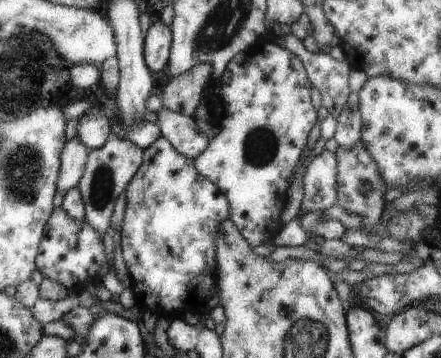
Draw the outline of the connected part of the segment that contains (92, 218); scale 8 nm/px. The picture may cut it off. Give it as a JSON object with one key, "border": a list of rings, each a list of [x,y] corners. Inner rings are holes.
{"border":[[[113,130],[108,135],[108,140],[99,149],[90,150],[84,174],[77,187],[80,189],[85,204],[85,221],[96,229],[97,235],[100,235],[101,239],[110,228],[110,217],[114,212],[118,196],[124,192],[124,188],[136,174],[142,159],[143,149],[129,139],[118,138]]]}

